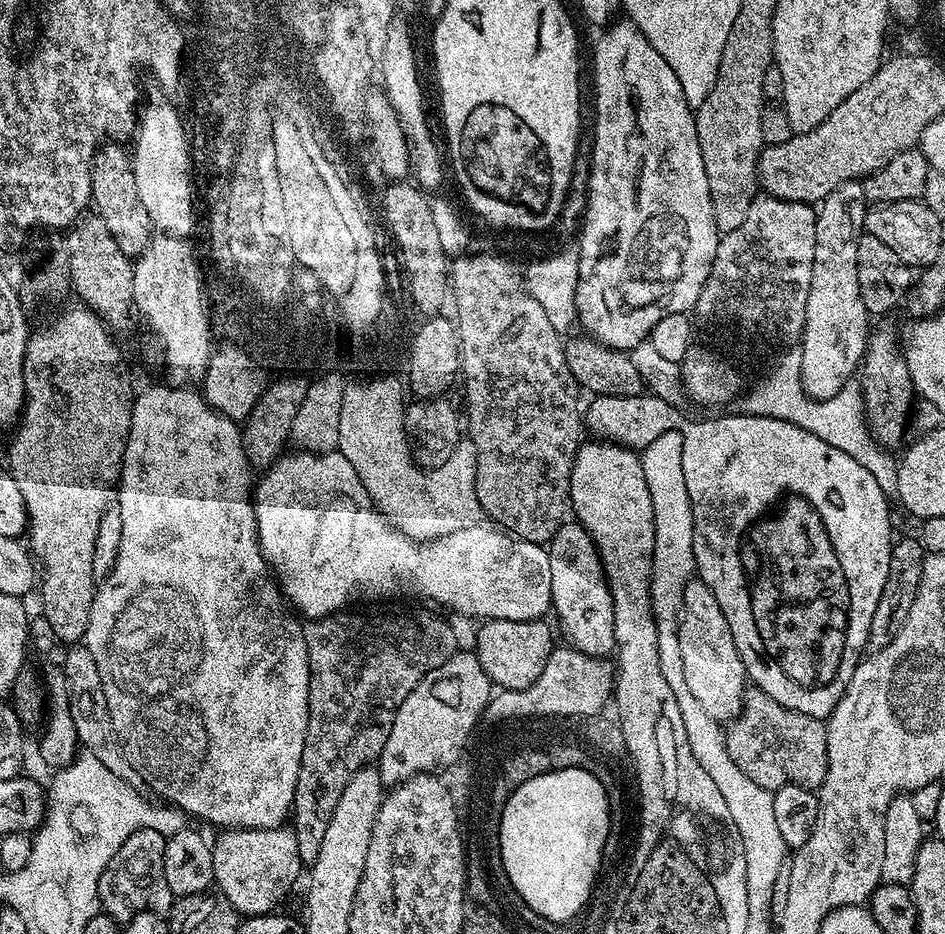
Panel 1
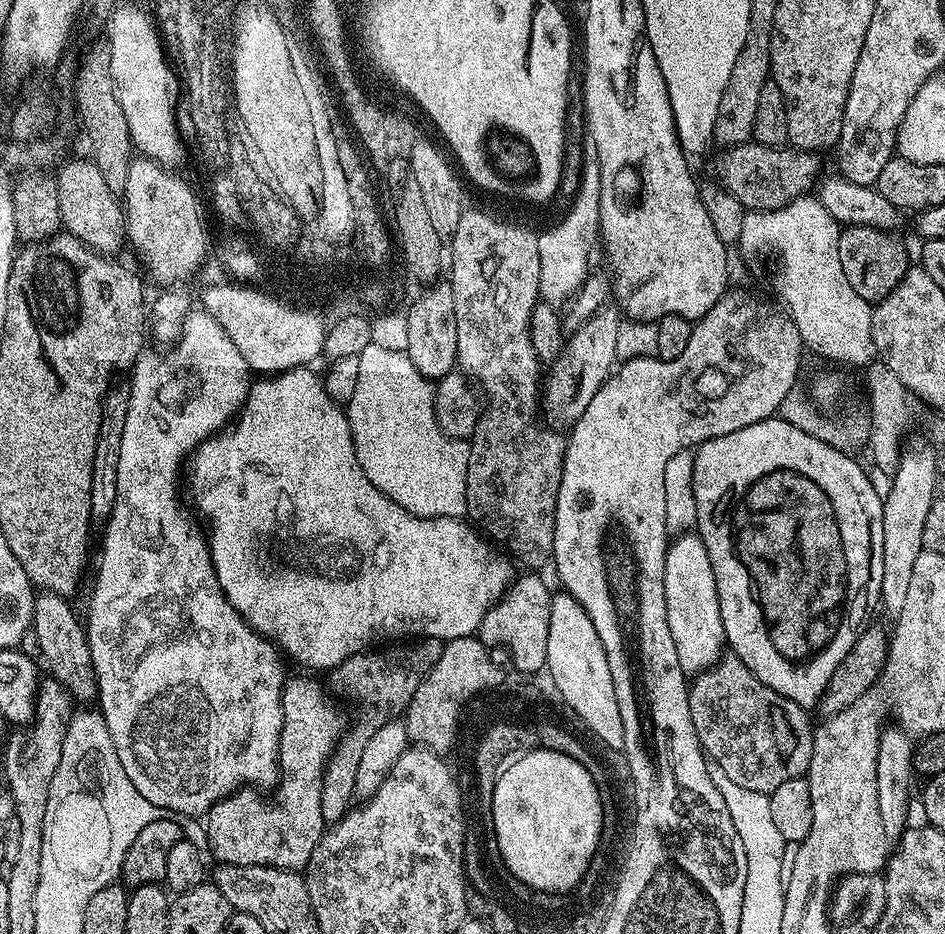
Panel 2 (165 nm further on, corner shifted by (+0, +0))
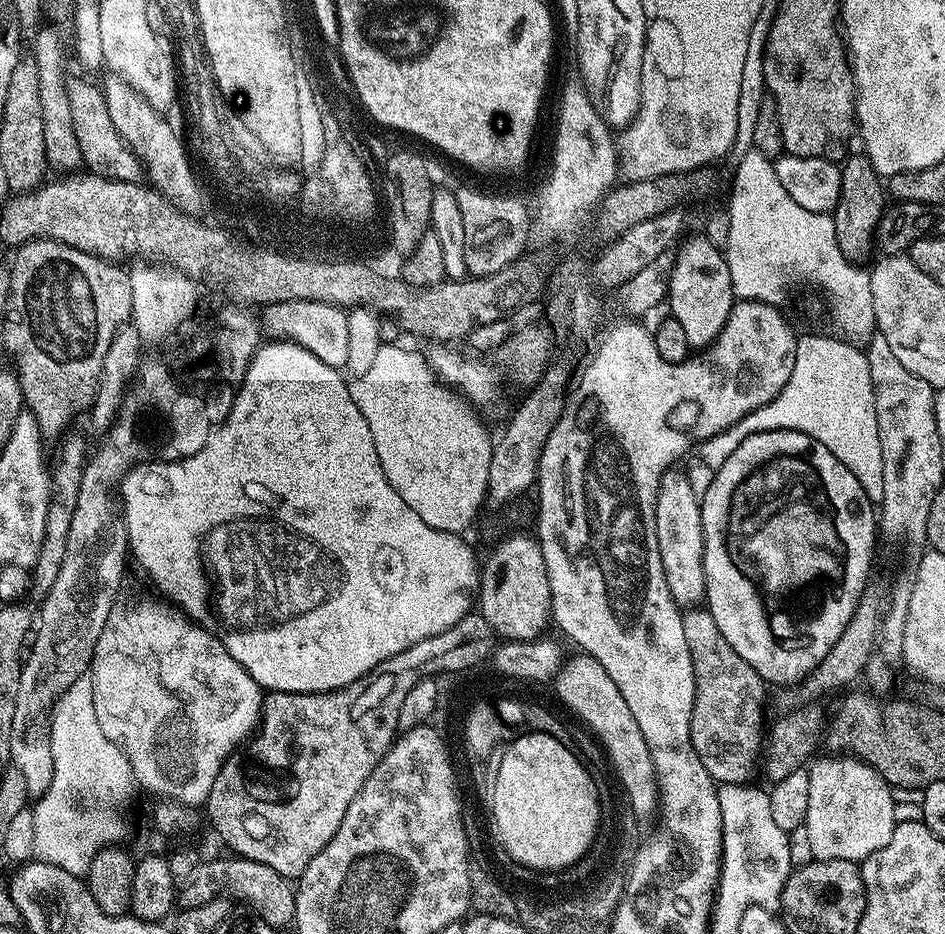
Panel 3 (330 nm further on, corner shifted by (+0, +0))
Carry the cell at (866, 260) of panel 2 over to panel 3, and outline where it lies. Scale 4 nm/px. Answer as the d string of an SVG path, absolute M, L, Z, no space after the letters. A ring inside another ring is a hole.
M851 156L841 165L839 200L831 217L842 254L848 261L862 262L862 259L874 250L875 230L886 207L886 186L867 156Z

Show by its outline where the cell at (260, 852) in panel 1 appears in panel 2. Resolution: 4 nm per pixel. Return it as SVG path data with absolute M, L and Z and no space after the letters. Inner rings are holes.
M300 674L304 676L296 676L285 679L284 689L282 690L282 734L280 735L280 778L276 781L274 787L265 795L263 791L257 790L252 786L245 786L238 792L231 792L229 796L223 796L214 807L206 814L206 827L208 830L208 852L213 856L216 864L237 864L238 866L250 866L251 864L268 864L271 868L290 868L293 870L307 869L310 858L314 854L314 850L318 846L320 837L326 831L326 825L322 818L322 778L324 771L328 765L328 759L332 756L333 750L339 744L341 738L350 727L350 716L340 709L341 701L327 687L324 688L316 680L311 680L311 675Z

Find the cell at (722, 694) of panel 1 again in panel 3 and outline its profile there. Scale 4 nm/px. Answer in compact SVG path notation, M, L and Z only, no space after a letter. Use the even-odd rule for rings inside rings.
M673 466L662 474L658 482L654 526L658 538L658 554L662 558L662 574L670 590L672 600L678 606L696 606L704 600L704 587L700 585L704 577L704 535L702 534L702 514L700 513L701 497L690 490L686 474L679 467Z

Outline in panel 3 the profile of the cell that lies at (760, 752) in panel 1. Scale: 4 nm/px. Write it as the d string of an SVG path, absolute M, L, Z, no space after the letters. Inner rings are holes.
M692 606L683 613L682 634L686 634L686 650L690 650L696 683L690 718L693 753L713 780L720 784L744 784L755 768L757 771L762 756L766 682L750 662L742 662L734 654L707 607Z

